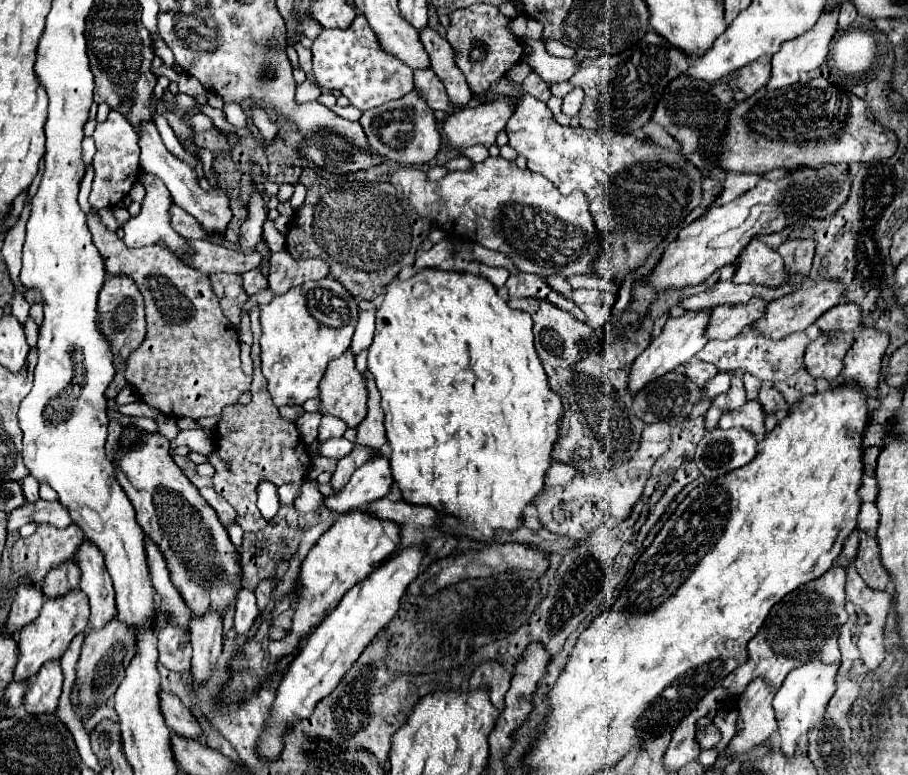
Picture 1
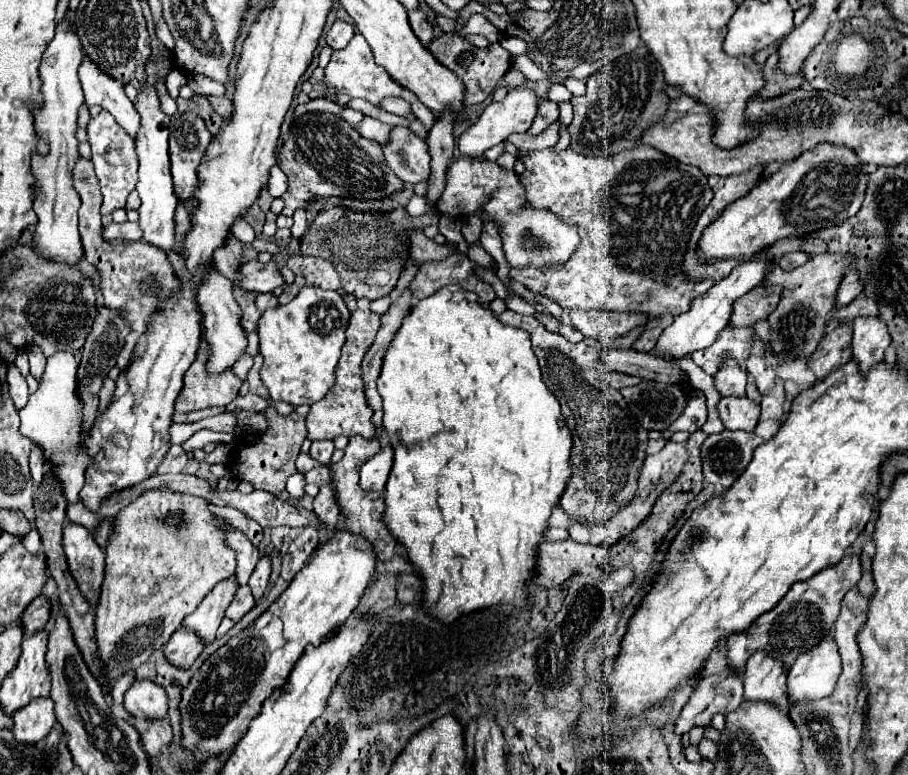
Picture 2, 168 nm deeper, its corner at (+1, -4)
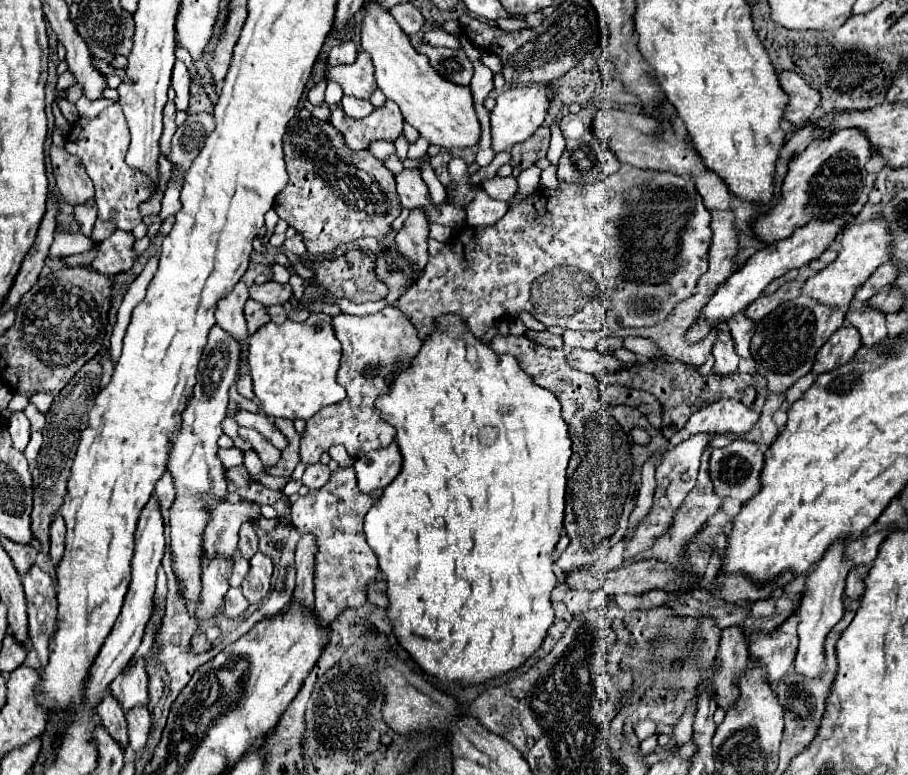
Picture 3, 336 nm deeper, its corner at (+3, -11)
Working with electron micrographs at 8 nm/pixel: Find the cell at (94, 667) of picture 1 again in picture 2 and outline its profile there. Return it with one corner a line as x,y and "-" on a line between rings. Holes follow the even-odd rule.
150,489
136,501
124,507
114,519
114,531
106,547
106,577
100,595
100,607
96,609
96,645
98,657
104,665
106,685
114,687
120,675
136,671
148,661
154,647
162,647
170,635
180,627
182,619
192,613
202,597
218,583
234,575
234,553
224,545
220,527
212,521
208,503
202,497
176,493
170,489
-
180,513
180,525
166,525
168,515

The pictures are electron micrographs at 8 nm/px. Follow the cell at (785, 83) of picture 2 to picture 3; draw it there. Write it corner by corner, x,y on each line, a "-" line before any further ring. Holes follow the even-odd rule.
780,72
778,80
786,94
790,96
790,106
786,110
786,120
798,128
810,122
812,114
820,106
820,92
806,84
796,72

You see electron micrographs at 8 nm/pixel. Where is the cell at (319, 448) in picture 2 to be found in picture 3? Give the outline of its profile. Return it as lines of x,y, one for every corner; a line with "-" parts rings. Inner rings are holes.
314,464
314,466
310,466
310,468
304,472
302,482
304,482
304,486
308,486
310,490
318,490
318,488
322,488
322,486
328,482
328,478
330,478
328,466
324,466
324,464

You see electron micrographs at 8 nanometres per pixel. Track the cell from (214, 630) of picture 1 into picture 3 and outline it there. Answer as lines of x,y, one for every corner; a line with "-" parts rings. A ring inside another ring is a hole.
214,554
202,570
202,598
196,608
198,622
210,622
218,614
218,606
224,602
224,594
228,592
228,578
232,570
232,558
222,554

